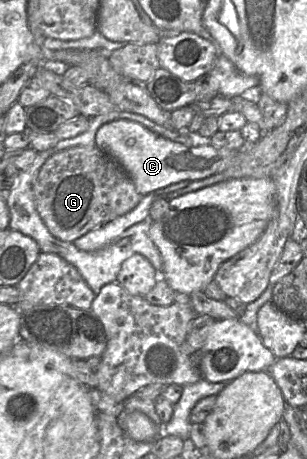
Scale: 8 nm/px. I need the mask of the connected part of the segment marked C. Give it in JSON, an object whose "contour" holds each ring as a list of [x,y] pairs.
{"contour":[[[116,120],[102,125],[96,133],[95,146],[120,164],[142,196],[183,180],[202,180],[220,173],[234,164],[240,152],[216,149],[210,144],[185,146],[130,120]]]}

